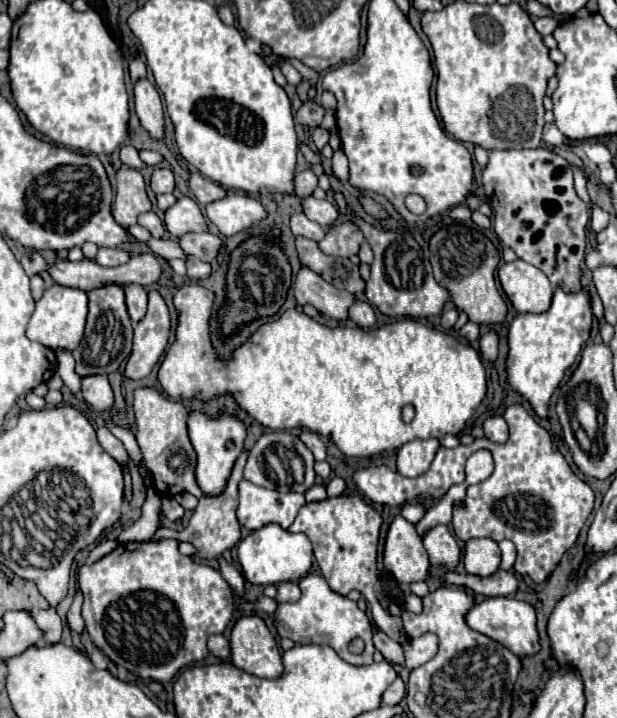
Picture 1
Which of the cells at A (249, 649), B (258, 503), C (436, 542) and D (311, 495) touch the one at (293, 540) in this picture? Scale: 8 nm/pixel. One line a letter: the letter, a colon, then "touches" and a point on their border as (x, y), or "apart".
A: apart
B: touches (267, 524)
C: apart
D: apart

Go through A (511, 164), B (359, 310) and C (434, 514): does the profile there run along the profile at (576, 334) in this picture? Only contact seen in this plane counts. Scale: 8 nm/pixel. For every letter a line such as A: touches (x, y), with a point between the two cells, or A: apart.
A: touches (567, 290)
B: apart
C: apart

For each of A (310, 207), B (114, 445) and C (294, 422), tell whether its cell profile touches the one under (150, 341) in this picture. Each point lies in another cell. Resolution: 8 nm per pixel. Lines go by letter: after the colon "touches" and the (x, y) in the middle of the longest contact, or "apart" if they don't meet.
A: apart
B: apart
C: touches (165, 351)

